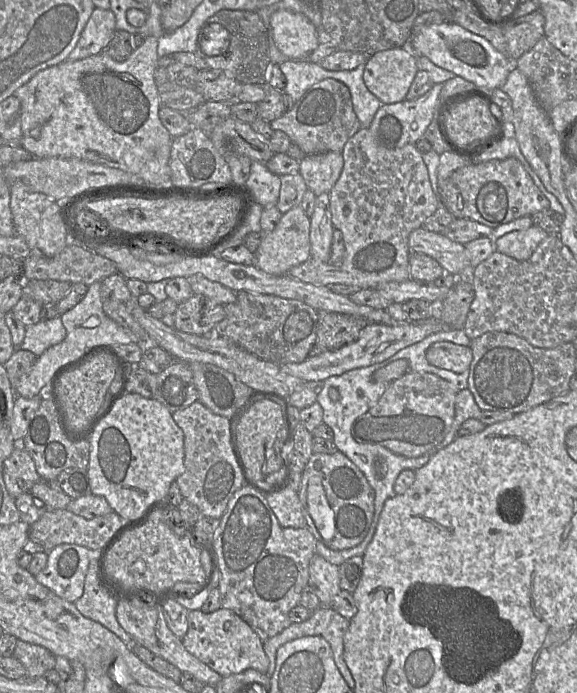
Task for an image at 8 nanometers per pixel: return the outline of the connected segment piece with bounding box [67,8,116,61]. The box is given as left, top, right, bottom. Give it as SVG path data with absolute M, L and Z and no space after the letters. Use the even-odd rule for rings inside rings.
M95 8L67 59L75 61L101 53L115 31L116 18L112 10Z

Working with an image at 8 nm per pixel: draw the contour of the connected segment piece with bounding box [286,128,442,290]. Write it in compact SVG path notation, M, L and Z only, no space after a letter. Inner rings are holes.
M361 128L345 144L342 150L344 167L342 173L329 194L329 205L334 230L342 233L344 257L340 265L323 263L309 258L300 265L292 267L287 276L316 286L342 284L362 289L376 289L387 282L403 282L412 279L409 272L411 251L408 245L409 235L423 227L427 218L432 216L440 204L432 190L427 167L422 154L415 144L397 149L387 149L377 144L369 128Z

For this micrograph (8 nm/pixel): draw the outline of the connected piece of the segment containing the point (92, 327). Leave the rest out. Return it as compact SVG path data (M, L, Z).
M101 281L94 282L88 287L86 296L75 307L61 315L63 326L66 329L65 339L49 347L37 361L29 373L25 373L16 387L16 397L33 398L42 396L58 371L78 360L90 348L98 346L115 346L133 343L133 336L115 321L109 318L103 310L101 297Z

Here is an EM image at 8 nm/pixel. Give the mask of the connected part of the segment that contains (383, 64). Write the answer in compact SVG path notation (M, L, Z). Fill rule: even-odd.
M403 46L371 55L365 64L363 80L382 104L394 104L405 100L417 72L415 53Z

